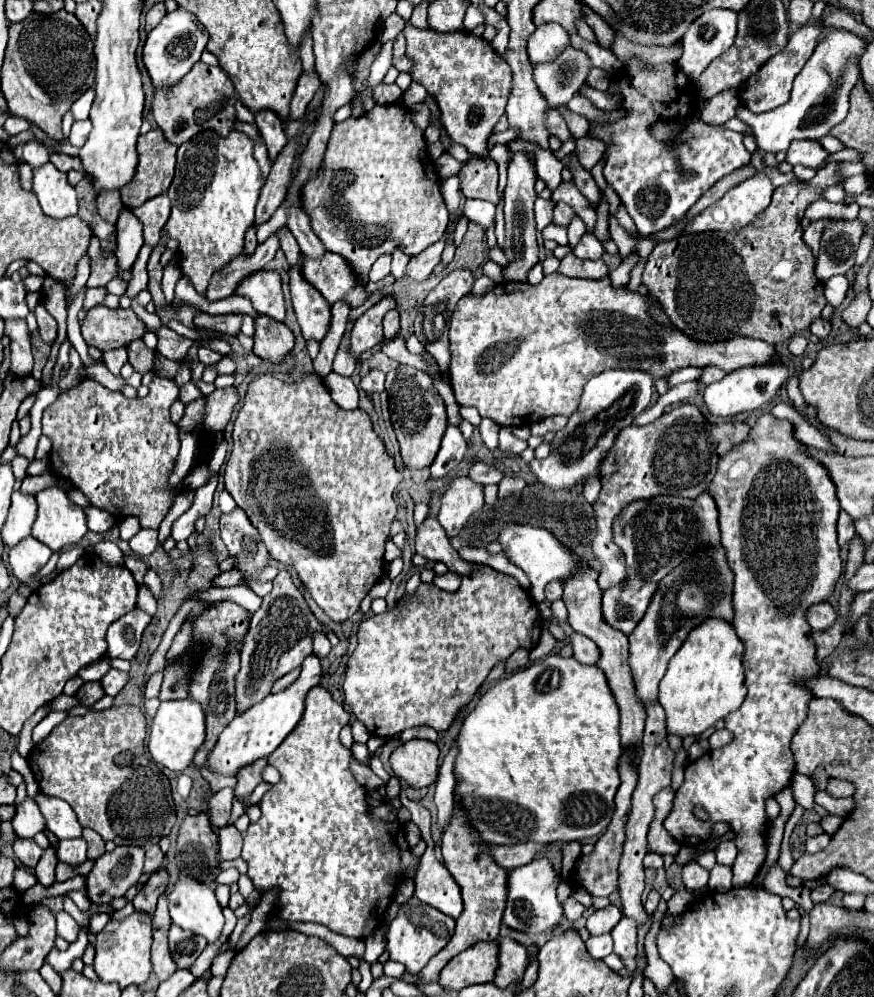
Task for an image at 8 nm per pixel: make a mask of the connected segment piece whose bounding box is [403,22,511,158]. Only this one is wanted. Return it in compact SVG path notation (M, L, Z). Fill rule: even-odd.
M407 22L403 32L407 38L405 56L413 62L409 74L413 82L425 86L435 98L447 136L455 144L465 146L471 156L487 158L487 140L497 120L505 114L505 104L511 94L511 68L489 42L465 30L441 34L419 30Z

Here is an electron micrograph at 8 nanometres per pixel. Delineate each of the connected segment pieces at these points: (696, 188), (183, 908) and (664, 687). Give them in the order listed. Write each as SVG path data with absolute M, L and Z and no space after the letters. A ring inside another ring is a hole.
M663 62L657 66L647 66L647 68L643 66L635 72L623 70L623 72L615 74L613 80L617 82L617 90L613 92L613 96L617 96L617 110L623 110L625 116L615 122L609 122L609 124L591 122L589 136L605 142L605 152L601 158L605 162L603 176L605 176L607 184L617 192L621 202L625 204L629 216L633 218L633 222L637 226L637 232L647 236L657 230L663 230L665 226L679 222L687 214L687 210L717 180L721 180L723 176L731 174L733 170L745 166L751 160L751 154L743 146L743 134L725 130L721 126L705 124L695 116L695 108L697 108L697 100L699 100L697 88L695 88L693 80L689 76L685 76L685 72L679 68L677 62ZM659 120L677 120L685 128L679 132L679 136L669 138L667 142L659 142L651 134L651 126L655 126Z
M181 876L169 894L169 914L173 924L201 934L209 940L219 938L223 928L223 912L209 884L191 876Z
M721 618L703 622L677 650L669 662L669 670L659 684L659 704L665 710L667 734L679 738L699 736L717 720L737 710L745 698L745 674L741 662L743 646L733 626Z

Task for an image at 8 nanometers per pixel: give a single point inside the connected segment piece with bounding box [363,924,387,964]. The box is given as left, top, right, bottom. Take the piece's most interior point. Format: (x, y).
(375, 944)

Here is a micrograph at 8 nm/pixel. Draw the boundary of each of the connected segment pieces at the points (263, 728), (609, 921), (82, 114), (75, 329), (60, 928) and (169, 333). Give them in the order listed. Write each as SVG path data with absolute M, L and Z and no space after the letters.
M307 656L303 660L303 670L301 670L299 678L291 686L287 686L285 690L281 690L277 694L269 694L259 704L251 706L247 712L237 714L233 718L233 722L221 732L217 746L209 754L207 768L215 774L235 776L243 766L247 766L259 758L267 758L299 724L303 710L305 710L305 696L311 688L321 684L321 678L323 678L323 668L319 664L319 658Z
M607 906L603 910L595 910L589 918L587 918L587 930L591 936L599 936L599 934L607 934L611 932L617 922L623 918L621 910L617 906Z
M89 88L89 90L71 106L73 118L75 118L75 120L87 120L87 118L89 118L89 110L91 110L93 100L95 100L95 90Z
M86 287L82 289L79 296L67 310L67 338L71 340L73 348L79 352L79 356L81 356L83 364L85 364L85 366L91 366L93 362L91 362L91 358L89 358L89 354L87 354L87 348L89 348L89 346L85 344L85 340L83 340L83 336L81 336L81 325L78 320L78 313L83 307L86 289Z
M59 912L55 918L57 918L57 934L63 940L67 940L69 944L73 944L79 936L77 922L73 922L73 918L69 918L69 914L65 914L65 912Z
M162 326L155 333L158 337L158 352L176 362L182 361L185 358L189 348L194 343L192 340L177 334L166 326Z

